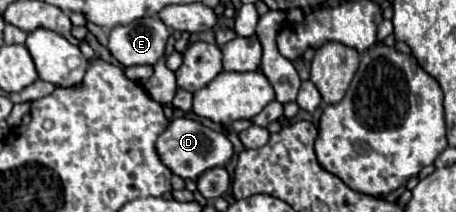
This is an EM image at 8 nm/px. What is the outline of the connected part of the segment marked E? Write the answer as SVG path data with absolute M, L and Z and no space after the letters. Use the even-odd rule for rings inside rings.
M141 17L129 25L115 27L109 35L107 49L123 65L155 65L169 39L169 29L159 17Z

